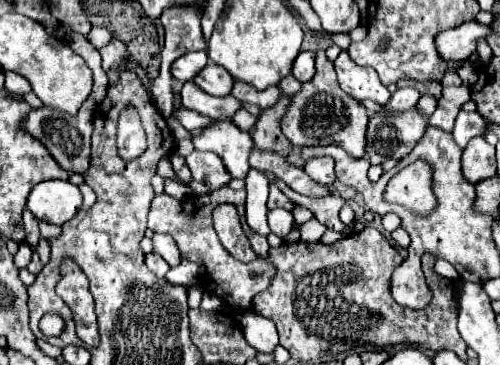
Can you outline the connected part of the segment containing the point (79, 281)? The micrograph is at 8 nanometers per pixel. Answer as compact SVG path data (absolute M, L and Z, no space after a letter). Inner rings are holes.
M70 257L62 259L60 269L62 269L62 279L56 283L56 293L72 309L78 337L91 348L96 347L100 343L100 335L98 335L94 297L89 290L88 277Z

